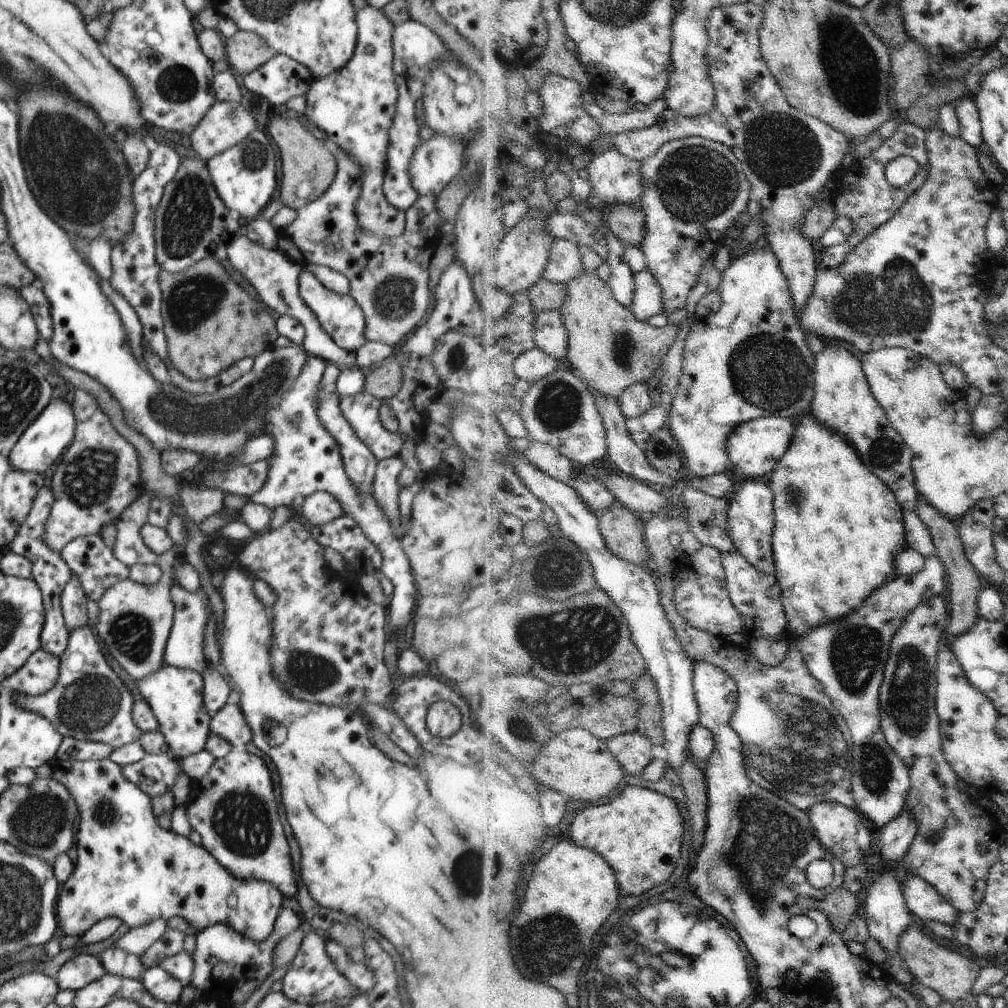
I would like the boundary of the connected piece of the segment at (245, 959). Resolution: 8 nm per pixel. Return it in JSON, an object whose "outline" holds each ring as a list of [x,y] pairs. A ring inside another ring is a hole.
{"outline":[[[282,906],[275,921],[275,928],[272,930],[270,937],[263,942],[250,941],[244,935],[224,924],[216,924],[197,932],[195,934],[196,950],[192,955],[195,970],[190,983],[195,988],[196,994],[198,992],[206,994],[208,990],[218,988],[222,992],[228,992],[230,996],[235,996],[236,992],[242,992],[242,995],[246,995],[244,990],[238,990],[238,988],[242,988],[244,980],[246,982],[250,980],[250,976],[252,976],[250,972],[258,972],[258,970],[252,970],[252,968],[258,968],[258,964],[260,964],[260,972],[264,972],[264,974],[260,974],[262,980],[260,978],[252,980],[251,992],[253,994],[255,988],[274,970],[271,960],[276,945],[288,934],[306,926],[304,920],[298,917],[297,913],[298,911],[294,911],[290,907]]]}

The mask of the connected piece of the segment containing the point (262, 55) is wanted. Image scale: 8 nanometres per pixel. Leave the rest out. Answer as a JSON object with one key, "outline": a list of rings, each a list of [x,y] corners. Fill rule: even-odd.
{"outline":[[[237,30],[234,36],[224,39],[226,60],[243,77],[263,66],[276,53],[258,34]]]}

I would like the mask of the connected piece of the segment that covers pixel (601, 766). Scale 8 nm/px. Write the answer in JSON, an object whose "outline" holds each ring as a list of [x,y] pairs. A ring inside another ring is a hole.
{"outline":[[[580,728],[556,736],[530,769],[542,789],[555,789],[571,799],[588,803],[610,796],[627,777],[625,767],[610,751],[608,742],[597,738],[590,730]]]}

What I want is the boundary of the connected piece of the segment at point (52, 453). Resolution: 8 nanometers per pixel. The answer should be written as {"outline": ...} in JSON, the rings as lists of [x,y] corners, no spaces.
{"outline":[[[54,399],[51,404],[27,427],[8,454],[9,464],[19,472],[44,475],[50,466],[60,460],[64,450],[70,447],[75,434],[75,419],[72,404]]]}

